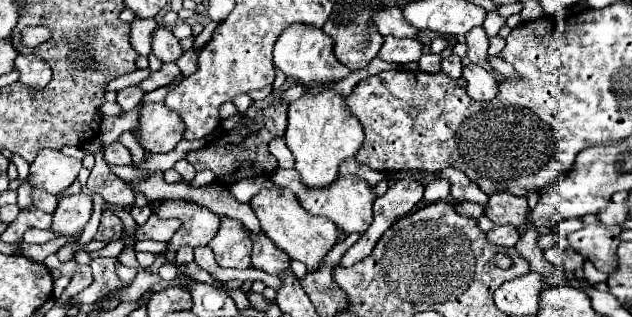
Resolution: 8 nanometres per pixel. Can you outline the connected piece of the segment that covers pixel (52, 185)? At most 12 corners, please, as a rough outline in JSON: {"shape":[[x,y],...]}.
{"shape":[[42,149],[28,179],[52,195],[74,183],[82,161]]}

